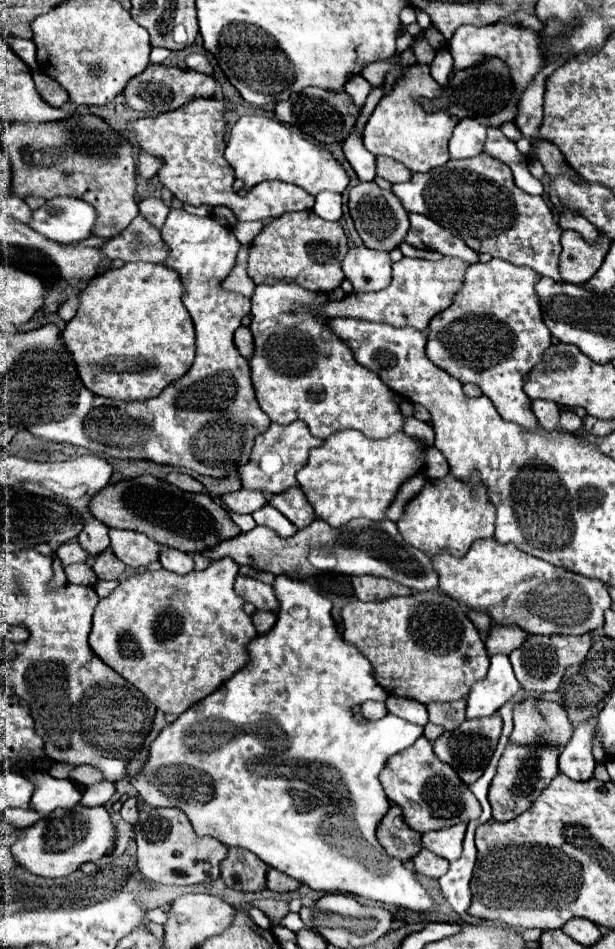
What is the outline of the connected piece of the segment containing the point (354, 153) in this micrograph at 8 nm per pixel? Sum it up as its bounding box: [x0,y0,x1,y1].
[343,132,375,182]

